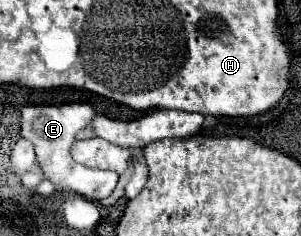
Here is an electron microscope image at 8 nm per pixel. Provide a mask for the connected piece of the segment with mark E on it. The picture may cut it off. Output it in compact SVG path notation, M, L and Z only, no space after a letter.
M61 104L61 106L25 106L21 110L21 136L33 142L37 154L37 166L49 182L53 182L55 190L75 192L87 200L101 202L109 198L117 186L119 174L109 170L91 170L73 162L71 146L75 142L77 132L89 126L95 110L89 104Z

